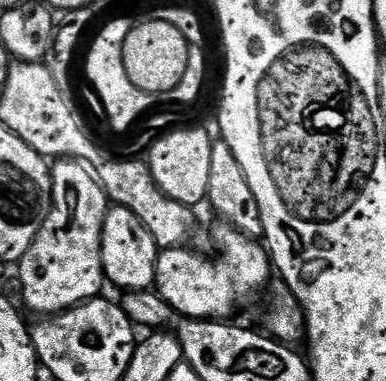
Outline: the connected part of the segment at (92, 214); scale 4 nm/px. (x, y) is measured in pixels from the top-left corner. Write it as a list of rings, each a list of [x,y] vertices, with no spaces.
[[[58,158],[53,161],[50,170],[50,209],[44,218],[44,222],[40,226],[40,230],[36,234],[36,238],[32,242],[32,246],[28,246],[28,250],[17,261],[18,268],[18,284],[22,287],[22,300],[34,312],[42,312],[38,314],[53,314],[56,312],[66,312],[70,308],[75,308],[78,304],[83,304],[85,300],[92,300],[103,295],[102,284],[104,285],[104,277],[102,274],[102,223],[108,211],[108,197],[106,191],[102,188],[101,182],[97,175],[83,161],[72,160],[69,158]]]

